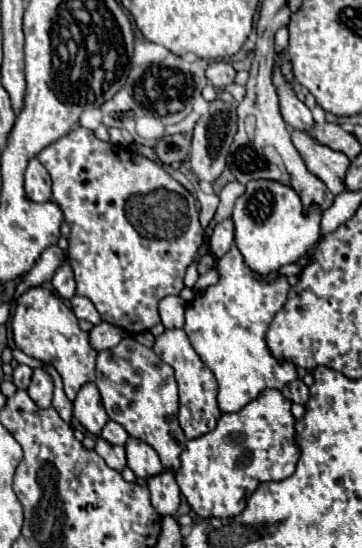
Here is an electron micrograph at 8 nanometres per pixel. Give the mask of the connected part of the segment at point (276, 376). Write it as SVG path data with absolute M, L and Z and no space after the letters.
M235 246L217 260L221 280L209 286L185 308L185 334L205 366L215 374L219 384L219 408L223 412L237 412L245 408L261 392L273 388L281 390L285 384L297 380L297 368L275 360L265 344L265 332L273 316L283 308L289 292L287 278L277 278L273 284L261 284L253 270L249 270Z

